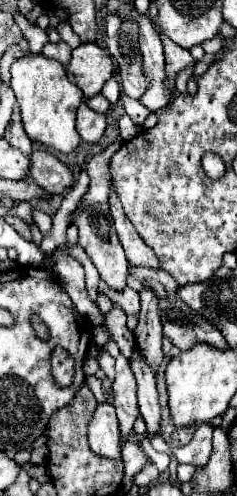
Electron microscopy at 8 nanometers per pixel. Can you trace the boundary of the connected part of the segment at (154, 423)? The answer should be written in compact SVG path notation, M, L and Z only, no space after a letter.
M140 349L134 351L132 357L132 371L138 383L138 405L140 405L140 415L146 423L148 435L160 435L162 433L162 413L160 413L160 403L158 403L158 389L156 389L156 379L152 373L152 367L146 365L140 359Z

